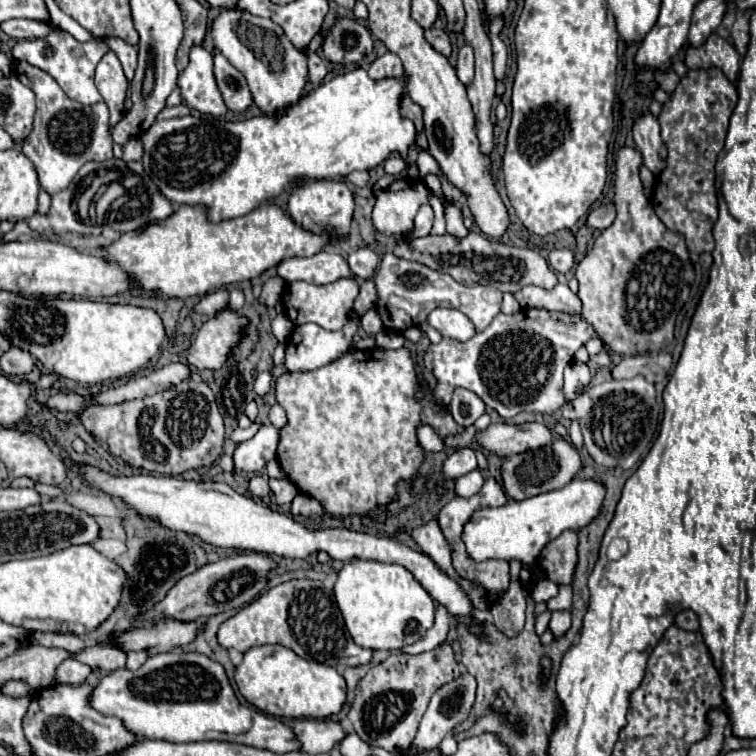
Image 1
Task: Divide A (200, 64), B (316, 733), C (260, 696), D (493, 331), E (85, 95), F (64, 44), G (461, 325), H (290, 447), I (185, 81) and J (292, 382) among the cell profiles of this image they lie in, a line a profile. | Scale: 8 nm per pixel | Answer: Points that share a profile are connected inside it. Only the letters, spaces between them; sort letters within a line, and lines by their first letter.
A I
B
C
D
E F
G
H J

